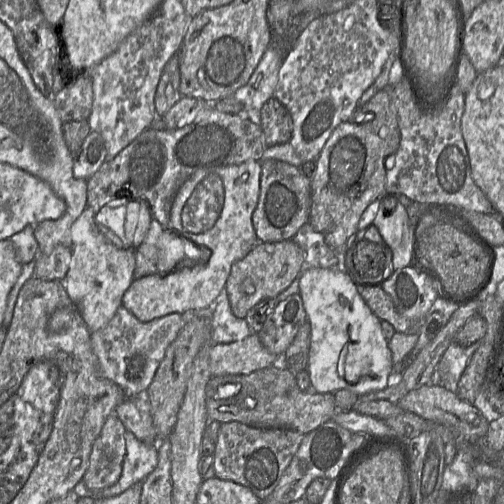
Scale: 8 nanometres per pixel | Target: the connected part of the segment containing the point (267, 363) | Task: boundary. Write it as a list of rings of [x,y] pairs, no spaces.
[[[257,334],[228,343],[212,344],[210,371],[212,376],[250,374],[275,365],[279,357],[269,352]]]

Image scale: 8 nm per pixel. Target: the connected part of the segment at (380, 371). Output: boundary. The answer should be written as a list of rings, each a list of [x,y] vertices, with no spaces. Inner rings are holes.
[[[305,267],[298,276],[299,295],[311,327],[308,366],[314,391],[334,394],[348,389],[357,396],[384,390],[393,371],[381,320],[371,311],[348,273],[341,269]]]

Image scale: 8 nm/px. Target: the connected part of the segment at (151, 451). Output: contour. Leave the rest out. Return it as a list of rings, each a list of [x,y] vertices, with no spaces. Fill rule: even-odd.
[[[131,431],[125,433],[126,455],[119,480],[100,490],[89,489],[81,480],[73,489],[79,497],[107,498],[117,496],[129,487],[142,483],[155,470],[159,461],[157,446],[140,441]]]

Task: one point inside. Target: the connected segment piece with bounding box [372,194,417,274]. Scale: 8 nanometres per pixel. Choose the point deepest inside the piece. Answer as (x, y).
(392, 220)

